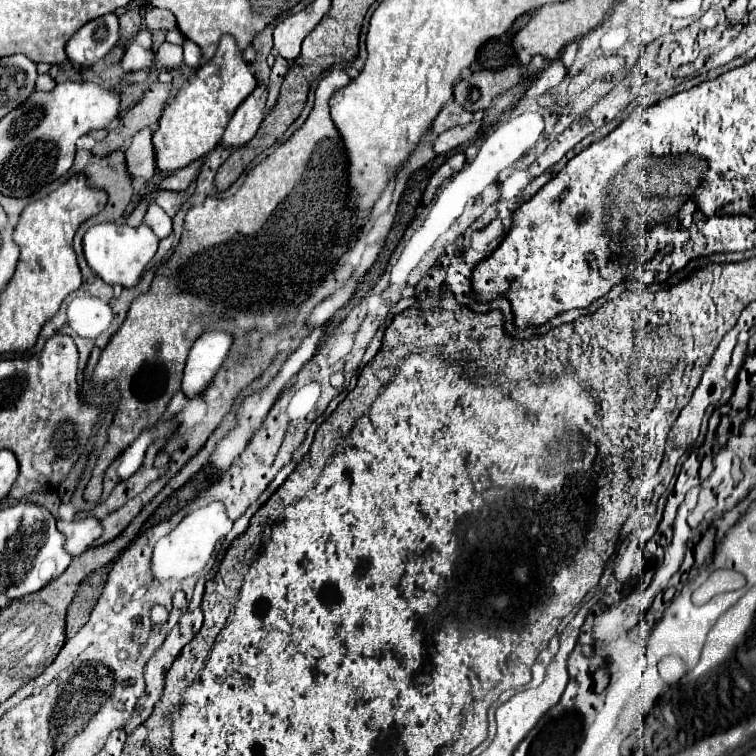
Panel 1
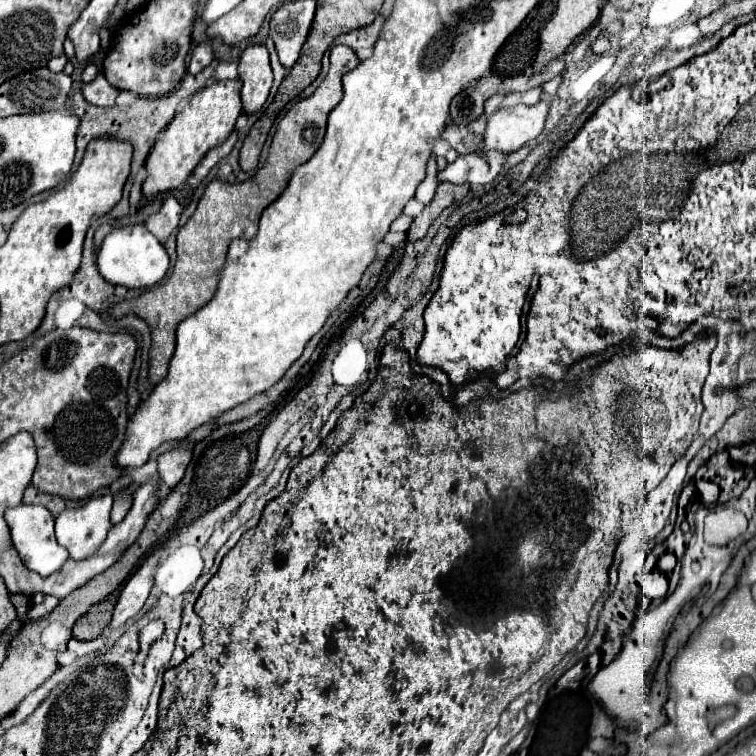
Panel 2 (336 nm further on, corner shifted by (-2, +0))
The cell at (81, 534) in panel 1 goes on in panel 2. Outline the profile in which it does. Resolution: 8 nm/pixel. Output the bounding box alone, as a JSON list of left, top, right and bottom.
[56,496,112,558]

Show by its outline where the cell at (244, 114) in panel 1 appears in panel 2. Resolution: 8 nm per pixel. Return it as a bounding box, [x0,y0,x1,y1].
[238,44,272,114]

